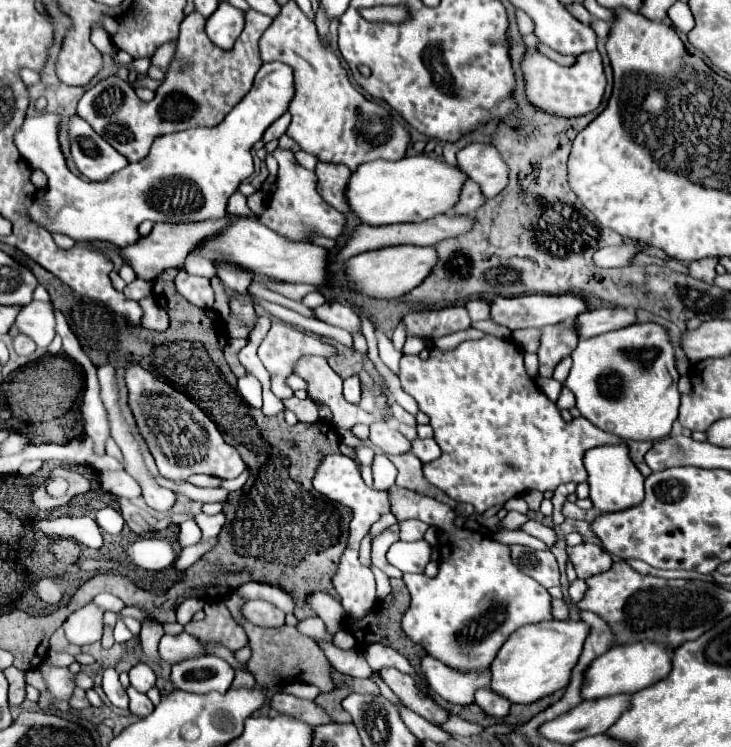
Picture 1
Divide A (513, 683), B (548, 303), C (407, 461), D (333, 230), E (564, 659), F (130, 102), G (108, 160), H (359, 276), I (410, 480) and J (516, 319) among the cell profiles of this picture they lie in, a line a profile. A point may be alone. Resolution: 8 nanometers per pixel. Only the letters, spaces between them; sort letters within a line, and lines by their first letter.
A E
B J
C I
D
F
G
H

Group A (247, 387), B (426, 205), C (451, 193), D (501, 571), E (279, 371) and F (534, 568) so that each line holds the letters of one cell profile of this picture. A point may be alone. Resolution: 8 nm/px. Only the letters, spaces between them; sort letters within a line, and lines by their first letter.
A
B C
D
E
F

